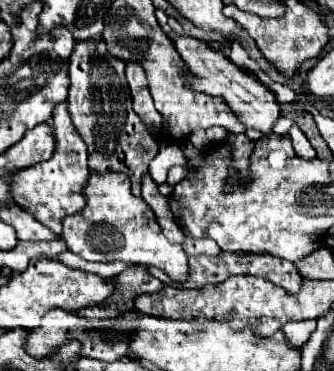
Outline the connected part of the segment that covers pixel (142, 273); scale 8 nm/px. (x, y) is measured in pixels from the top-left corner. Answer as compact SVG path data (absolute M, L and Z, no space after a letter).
M130 265L116 277L116 289L120 295L126 297L136 297L140 293L154 293L162 289L162 283L148 273L146 267L140 265Z

